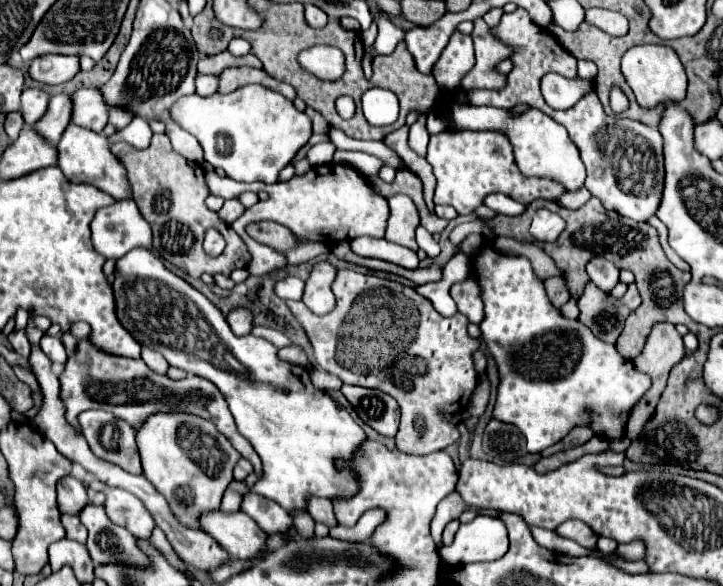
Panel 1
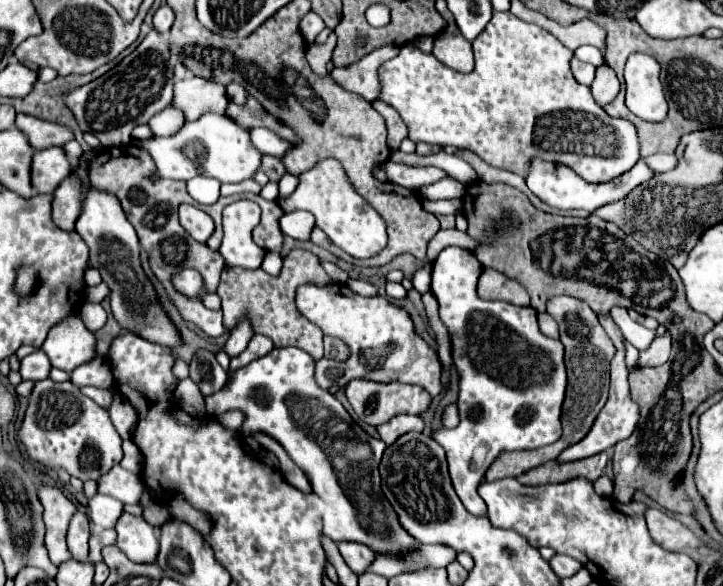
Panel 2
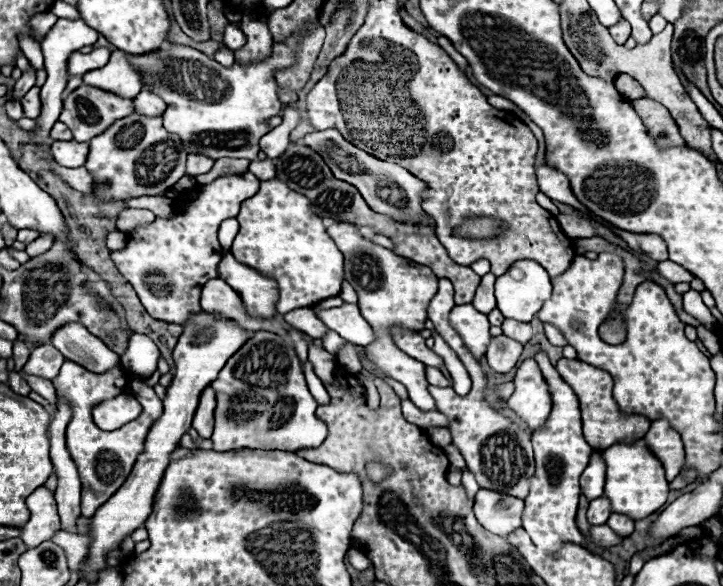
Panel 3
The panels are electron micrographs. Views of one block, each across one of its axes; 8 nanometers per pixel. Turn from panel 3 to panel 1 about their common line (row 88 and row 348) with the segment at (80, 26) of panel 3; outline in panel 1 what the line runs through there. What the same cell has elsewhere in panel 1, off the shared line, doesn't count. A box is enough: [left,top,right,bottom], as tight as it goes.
[40,334,68,366]

